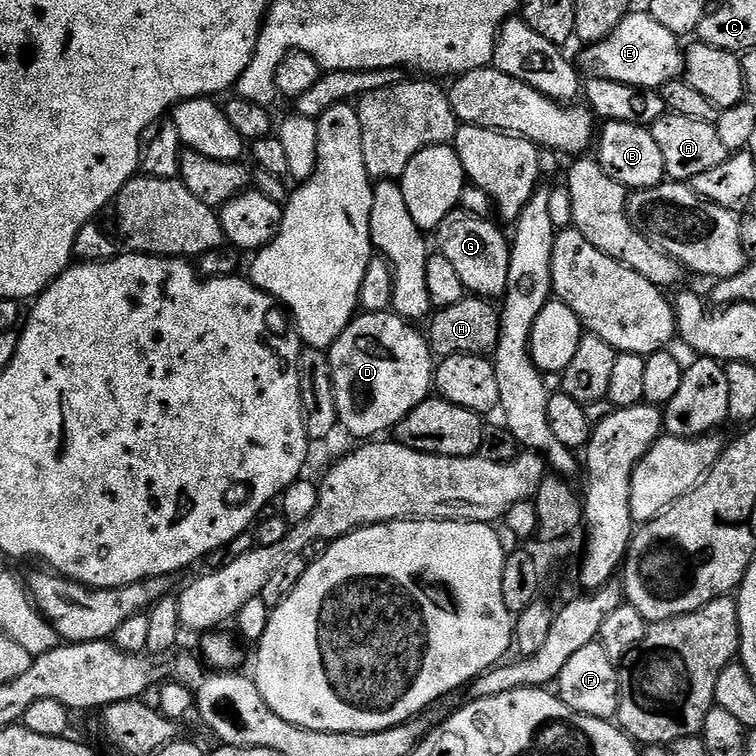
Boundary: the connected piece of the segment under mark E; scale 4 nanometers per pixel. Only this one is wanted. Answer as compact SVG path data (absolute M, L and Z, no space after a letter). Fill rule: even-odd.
M644 10L644 12L629 11L628 15L622 18L622 22L618 22L614 34L610 34L602 42L587 45L583 51L580 60L578 59L578 67L585 77L602 78L610 82L626 82L630 86L639 88L659 90L664 87L666 82L681 79L684 70L684 48L681 37L666 30L666 26L662 26L662 22L658 22L658 18L654 18L651 11L648 10Z

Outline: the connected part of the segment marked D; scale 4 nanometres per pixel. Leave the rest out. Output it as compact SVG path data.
M389 310L387 312L364 312L357 315L346 326L346 330L342 330L342 334L333 342L331 348L327 349L328 361L330 362L330 374L334 382L334 402L338 406L338 418L340 419L339 427L345 428L352 436L357 436L357 441L368 442L373 438L380 438L383 432L391 433L397 424L402 422L402 418L406 418L406 414L410 414L410 410L414 410L414 406L418 406L424 400L429 399L434 392L434 357L431 348L428 346L427 335L423 331L420 332L415 323L406 321L402 317L396 315L395 312Z

